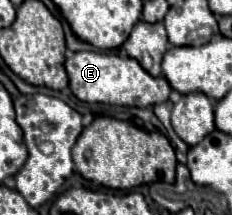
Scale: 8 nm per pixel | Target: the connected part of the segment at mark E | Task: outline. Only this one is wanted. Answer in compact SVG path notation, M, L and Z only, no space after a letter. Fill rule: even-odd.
M75 52L65 60L71 92L83 102L103 102L115 106L155 106L169 100L171 86L165 76L151 76L145 68L129 56L111 52Z

